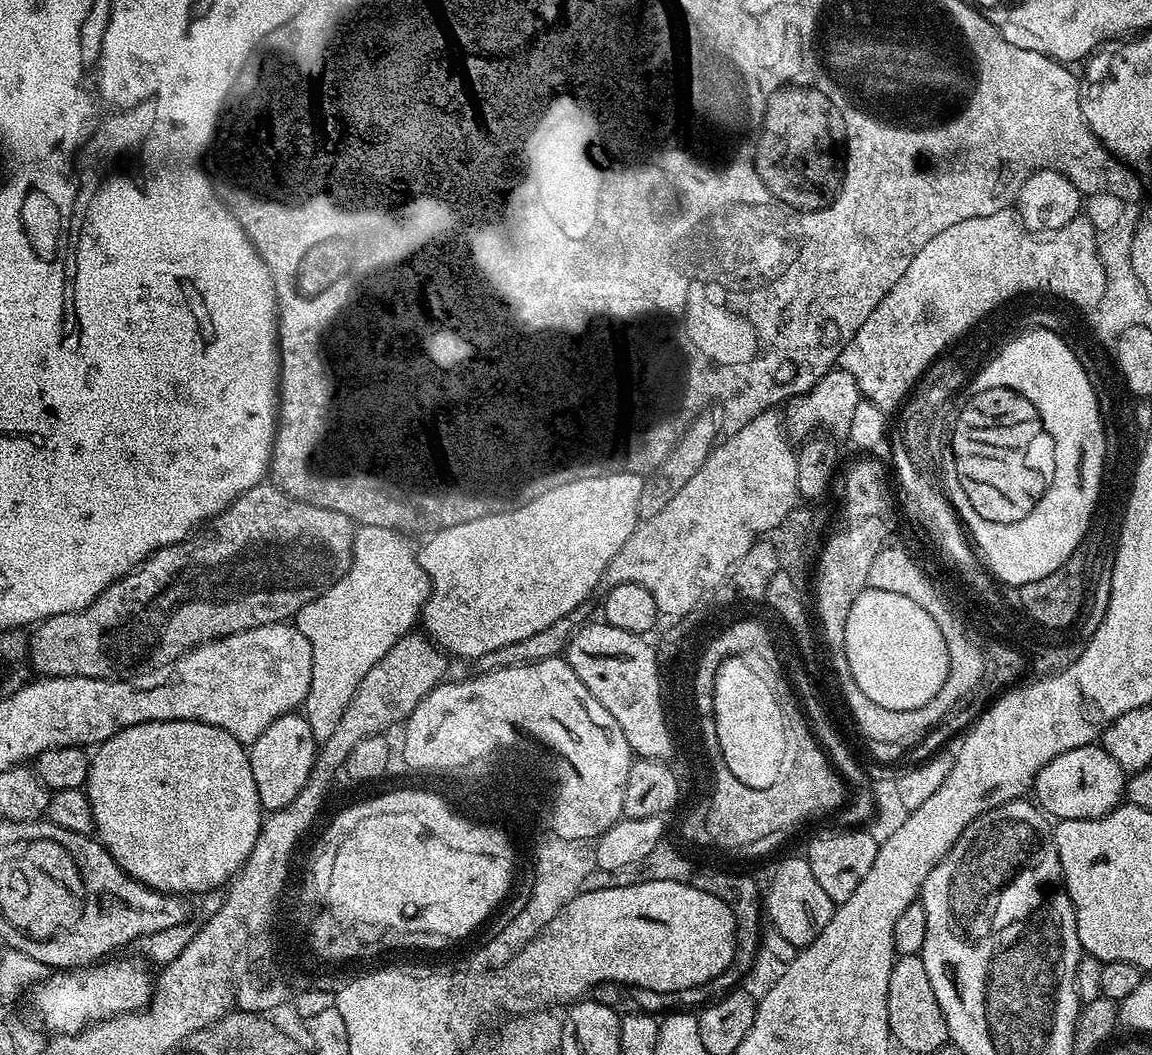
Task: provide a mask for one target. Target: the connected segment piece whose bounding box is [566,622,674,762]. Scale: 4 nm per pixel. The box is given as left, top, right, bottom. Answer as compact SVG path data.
M603 622L597 624L588 624L585 628L577 627L572 633L572 639L566 645L566 659L569 666L574 670L574 674L578 674L578 678L582 678L582 686L586 686L586 690L590 690L590 694L594 694L594 698L598 698L598 702L602 702L602 706L606 706L606 710L610 710L610 714L614 714L614 718L618 722L618 726L622 726L622 734L626 734L626 742L630 742L633 753L637 757L646 760L667 761L668 755L672 752L672 733L669 717L666 715L664 698L662 695L662 669L661 661L658 659L658 652L650 643L647 644L647 639L644 636L635 636L626 630L618 630L618 626L610 626Z

